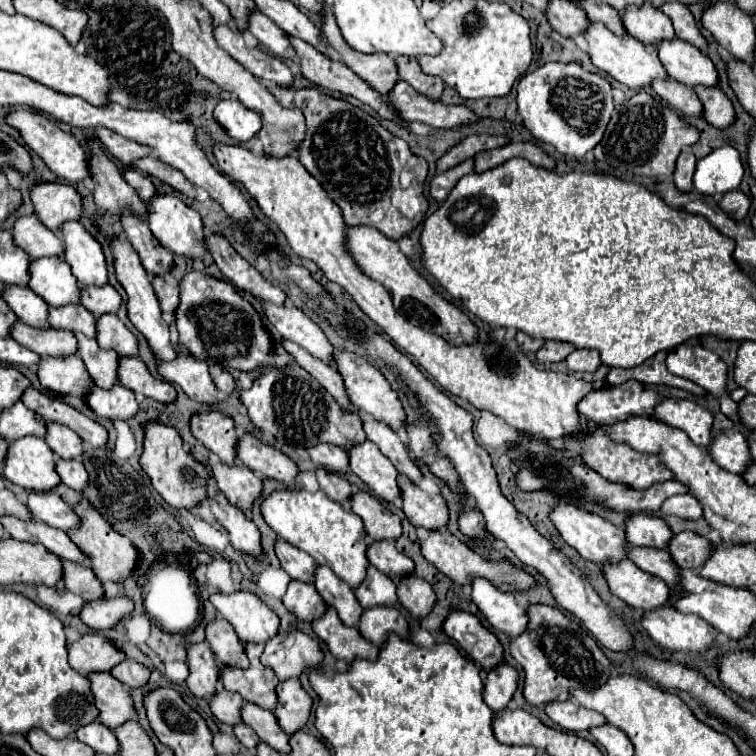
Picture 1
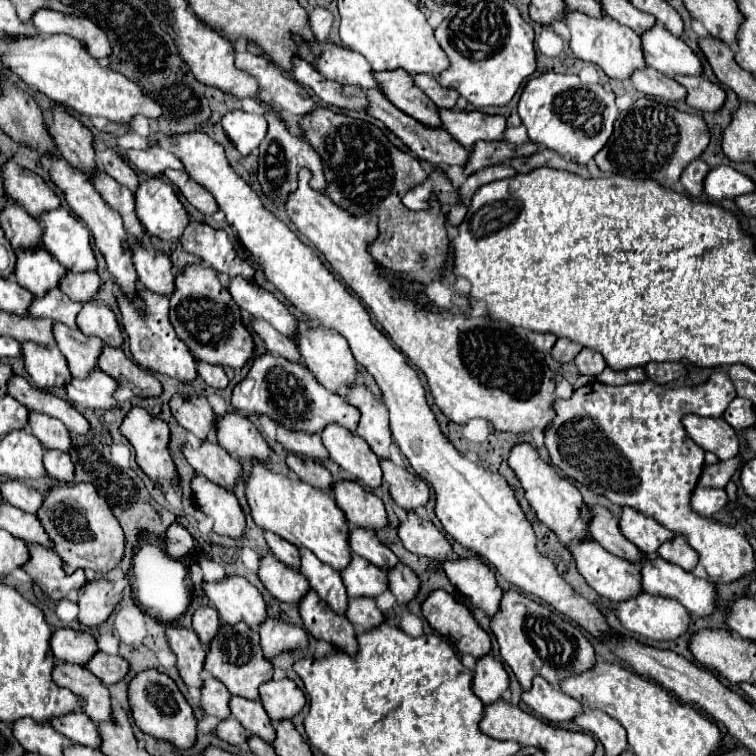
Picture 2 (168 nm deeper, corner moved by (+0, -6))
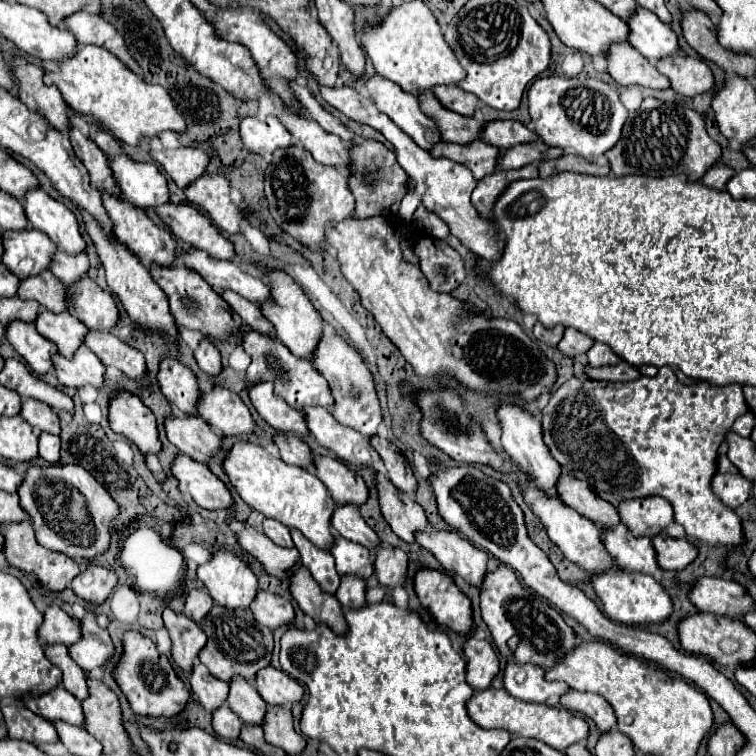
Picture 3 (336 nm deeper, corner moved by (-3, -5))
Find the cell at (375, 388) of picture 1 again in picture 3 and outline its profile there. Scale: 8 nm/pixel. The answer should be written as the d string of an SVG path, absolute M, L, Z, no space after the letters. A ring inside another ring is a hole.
M269 271L269 285L271 285L271 291L273 291L273 301L269 301L261 307L263 315L275 325L277 339L295 357L313 361L315 351L317 351L319 341L323 339L323 331L325 331L325 321L323 321L321 313L311 305L309 297L303 293L303 289L289 275L285 275L281 271Z

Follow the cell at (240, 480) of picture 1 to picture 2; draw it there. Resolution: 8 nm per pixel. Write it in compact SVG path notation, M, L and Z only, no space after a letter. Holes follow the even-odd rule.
M208 438L208 442L200 442L198 446L184 444L182 448L184 458L188 464L208 480L232 490L236 484L242 468L238 460L234 460L218 442L216 438Z

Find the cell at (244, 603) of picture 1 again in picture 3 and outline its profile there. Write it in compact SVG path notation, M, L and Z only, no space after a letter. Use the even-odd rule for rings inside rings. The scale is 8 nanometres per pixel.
M217 551L209 563L197 569L197 577L201 579L209 595L215 599L215 603L219 603L225 609L249 609L259 591L257 577L251 573L247 563L227 551Z

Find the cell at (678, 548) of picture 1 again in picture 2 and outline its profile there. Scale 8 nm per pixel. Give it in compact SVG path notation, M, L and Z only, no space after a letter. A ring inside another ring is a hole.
M676 536L668 542L664 542L660 548L658 548L658 556L672 562L672 564L678 564L680 568L684 570L694 570L696 564L698 564L698 554L692 546L688 546L688 542L682 538L682 536Z

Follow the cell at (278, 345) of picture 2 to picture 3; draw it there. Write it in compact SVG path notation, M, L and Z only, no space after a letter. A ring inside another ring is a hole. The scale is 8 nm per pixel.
M225 291L223 297L231 305L231 309L243 319L243 323L247 323L253 331L267 335L267 337L275 337L275 327L271 327L271 321L267 321L267 317L263 317L259 305L245 301L243 297L239 297L237 293L231 293L231 291Z

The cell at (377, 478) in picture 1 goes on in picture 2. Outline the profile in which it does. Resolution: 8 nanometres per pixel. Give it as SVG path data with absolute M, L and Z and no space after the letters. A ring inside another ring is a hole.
M340 424L324 426L320 438L330 458L352 478L360 480L368 488L378 488L382 484L380 460L376 454L372 454L370 446L362 438L342 428Z

